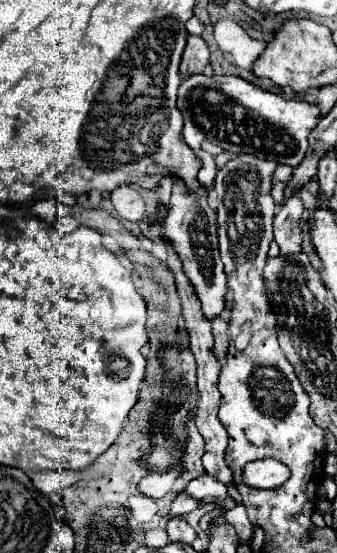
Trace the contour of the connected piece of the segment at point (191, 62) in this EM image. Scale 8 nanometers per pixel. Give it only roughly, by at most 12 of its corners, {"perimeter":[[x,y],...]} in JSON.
{"perimeter":[[188,35],[180,73],[184,77],[202,73],[210,63],[204,39]]}

